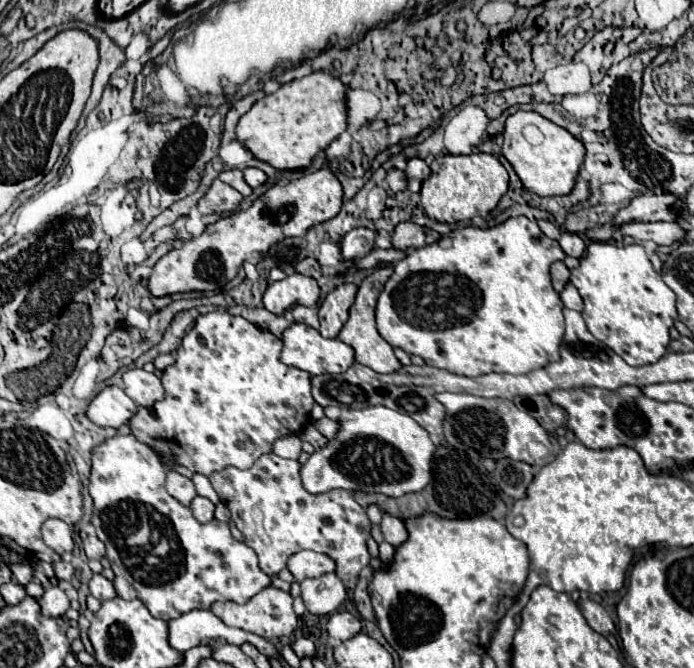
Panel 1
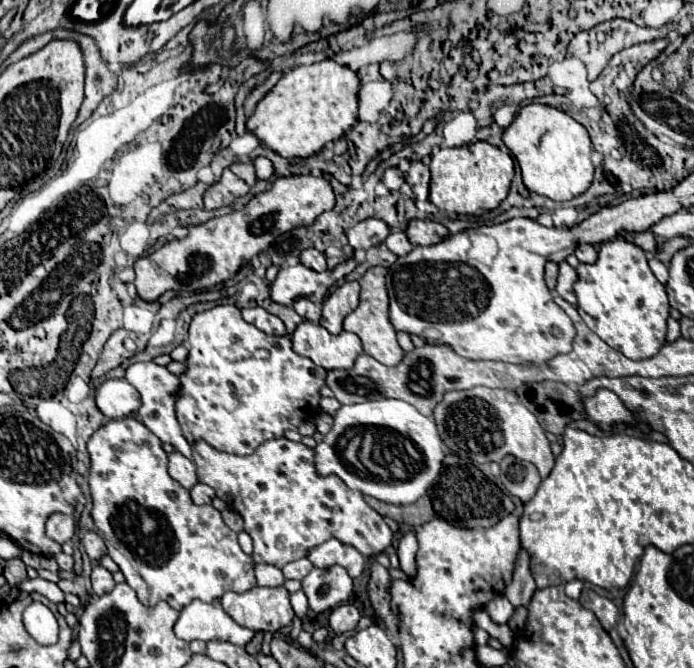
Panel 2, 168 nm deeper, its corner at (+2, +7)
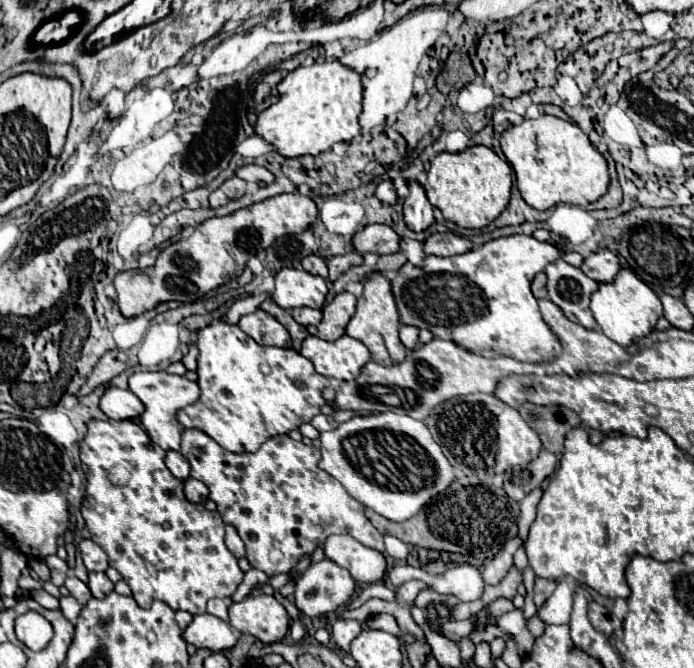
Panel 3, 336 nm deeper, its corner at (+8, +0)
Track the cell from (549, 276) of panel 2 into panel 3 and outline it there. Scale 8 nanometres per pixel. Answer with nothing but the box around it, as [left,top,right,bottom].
[531,273,547,299]

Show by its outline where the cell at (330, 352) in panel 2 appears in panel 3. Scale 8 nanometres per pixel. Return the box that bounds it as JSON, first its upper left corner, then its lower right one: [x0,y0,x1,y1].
[301,335,371,381]

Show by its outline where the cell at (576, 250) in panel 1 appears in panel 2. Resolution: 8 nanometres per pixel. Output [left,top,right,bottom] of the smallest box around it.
[575,244,597,264]

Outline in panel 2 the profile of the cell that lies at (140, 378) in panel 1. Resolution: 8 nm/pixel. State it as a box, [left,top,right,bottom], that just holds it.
[125,362,191,458]

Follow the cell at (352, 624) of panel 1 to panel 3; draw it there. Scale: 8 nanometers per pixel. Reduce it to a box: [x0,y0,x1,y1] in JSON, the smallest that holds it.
[331,619,361,651]

